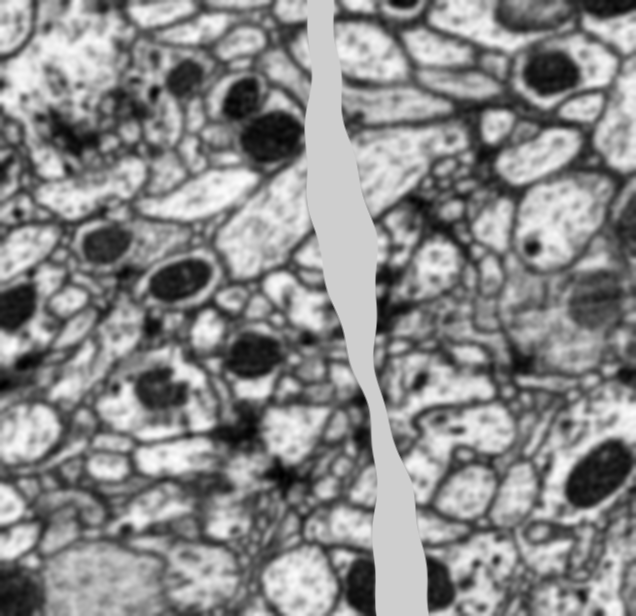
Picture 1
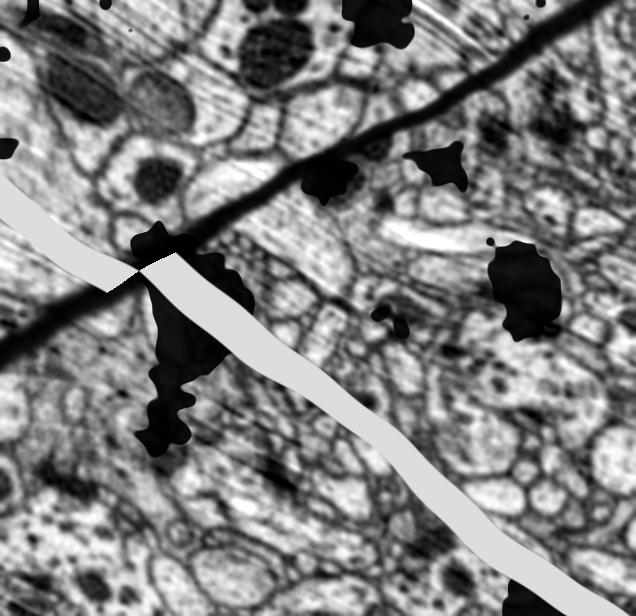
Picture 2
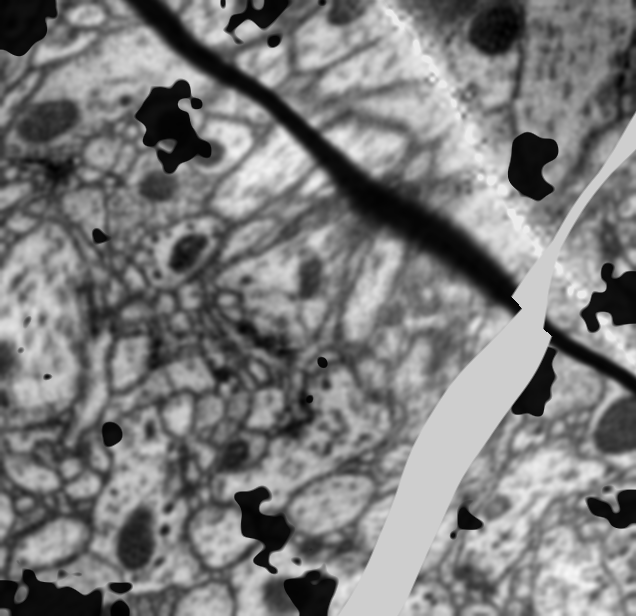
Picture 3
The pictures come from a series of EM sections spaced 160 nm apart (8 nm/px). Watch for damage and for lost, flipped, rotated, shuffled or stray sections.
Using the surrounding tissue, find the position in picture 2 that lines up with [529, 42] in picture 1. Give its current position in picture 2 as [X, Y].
[165, 146]

